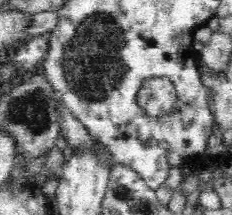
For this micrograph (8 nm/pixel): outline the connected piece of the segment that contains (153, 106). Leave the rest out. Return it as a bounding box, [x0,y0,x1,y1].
[137,78,175,117]

